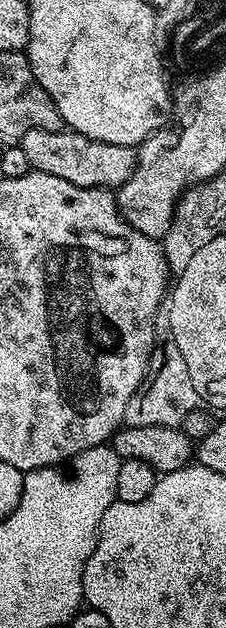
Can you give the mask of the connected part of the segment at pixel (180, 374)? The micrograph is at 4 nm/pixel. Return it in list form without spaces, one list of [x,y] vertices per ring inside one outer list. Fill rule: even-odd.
[[[170,336],[160,337],[151,353],[147,375],[129,400],[129,408],[125,408],[124,423],[129,426],[179,426],[199,405],[201,399],[197,388],[193,388],[193,380],[189,380],[185,360],[181,360],[181,348],[177,348]]]

